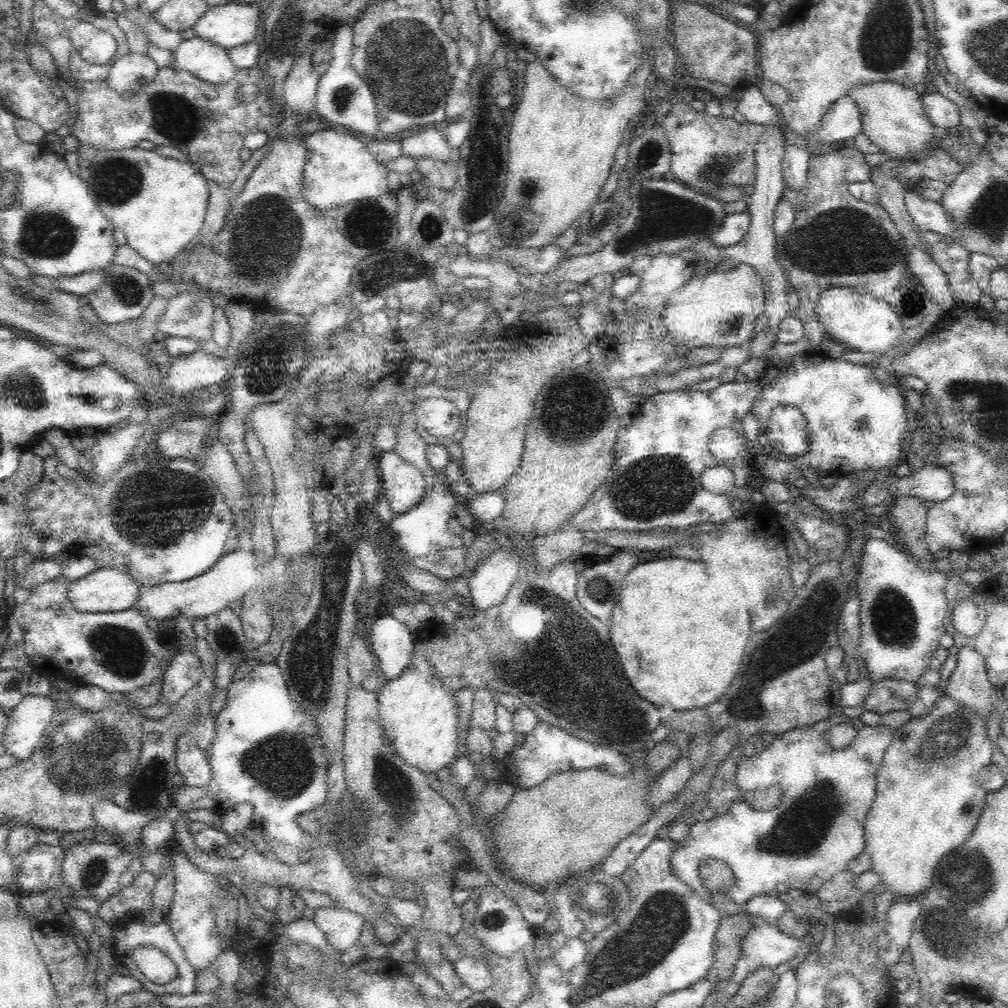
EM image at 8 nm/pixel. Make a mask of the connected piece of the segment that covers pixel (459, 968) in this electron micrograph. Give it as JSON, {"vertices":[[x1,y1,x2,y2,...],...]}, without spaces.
{"vertices":[[464,954,453,966,463,985,471,988,474,993,487,990,492,985,492,973,484,960,480,961]]}

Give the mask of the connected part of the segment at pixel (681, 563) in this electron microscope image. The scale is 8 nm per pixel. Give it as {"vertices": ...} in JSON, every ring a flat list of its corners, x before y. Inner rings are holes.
{"vertices":[[686,558,638,562,623,579,614,612,610,638,634,690,654,706,670,704,675,710,705,708,716,702,736,676,744,656,751,622,745,590,724,572]]}

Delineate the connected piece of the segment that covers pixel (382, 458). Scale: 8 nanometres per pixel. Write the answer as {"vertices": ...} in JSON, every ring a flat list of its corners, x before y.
{"vertices":[[393,450,380,452,376,458,383,486,383,495,395,515,416,507,428,489,420,470,404,461]]}

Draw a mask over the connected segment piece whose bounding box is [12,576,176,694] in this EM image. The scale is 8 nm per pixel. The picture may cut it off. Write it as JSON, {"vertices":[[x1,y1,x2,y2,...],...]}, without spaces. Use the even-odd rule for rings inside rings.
{"vertices":[[62,576,48,580,34,587,23,604,12,608,22,629,23,650,33,672,124,694,160,679,176,652,164,648,166,642,160,640,160,631,148,627,148,618,134,607,119,613,81,613,68,600,70,586]]}

